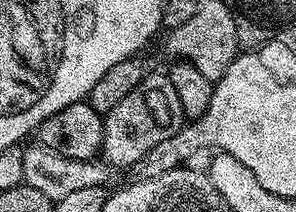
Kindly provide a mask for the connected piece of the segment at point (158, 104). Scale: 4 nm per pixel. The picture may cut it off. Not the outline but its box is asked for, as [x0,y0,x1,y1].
[100,72,186,170]

